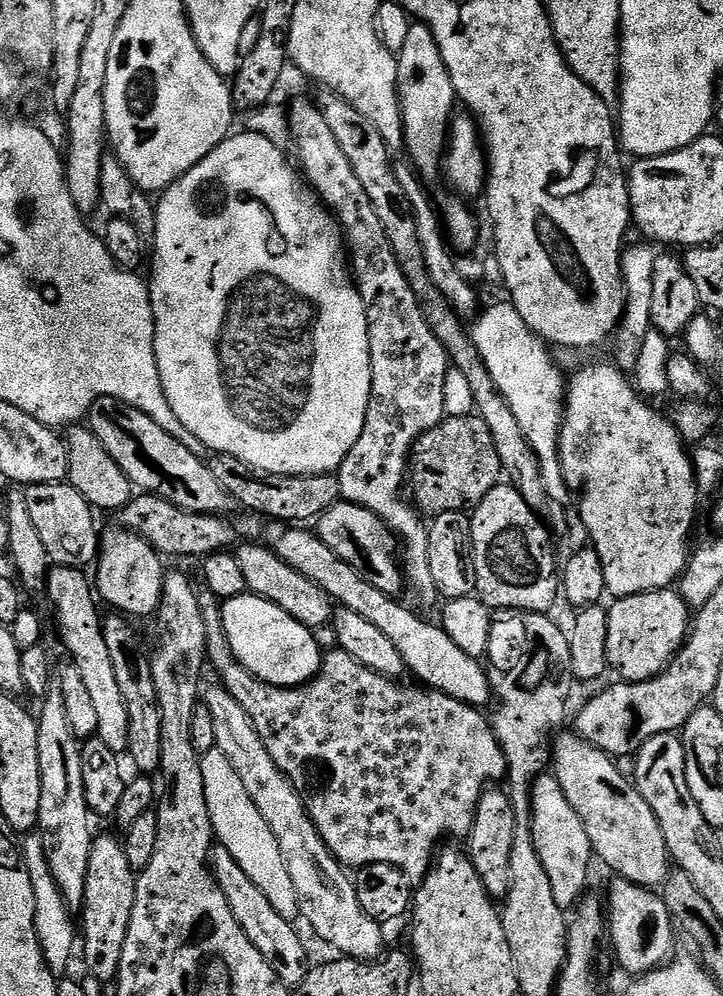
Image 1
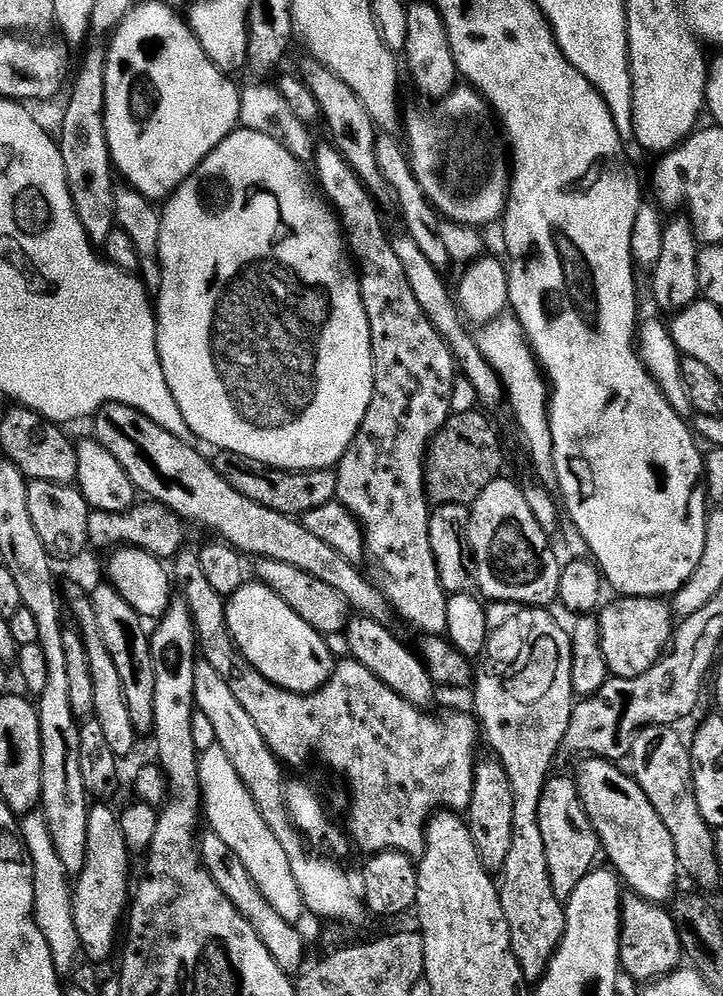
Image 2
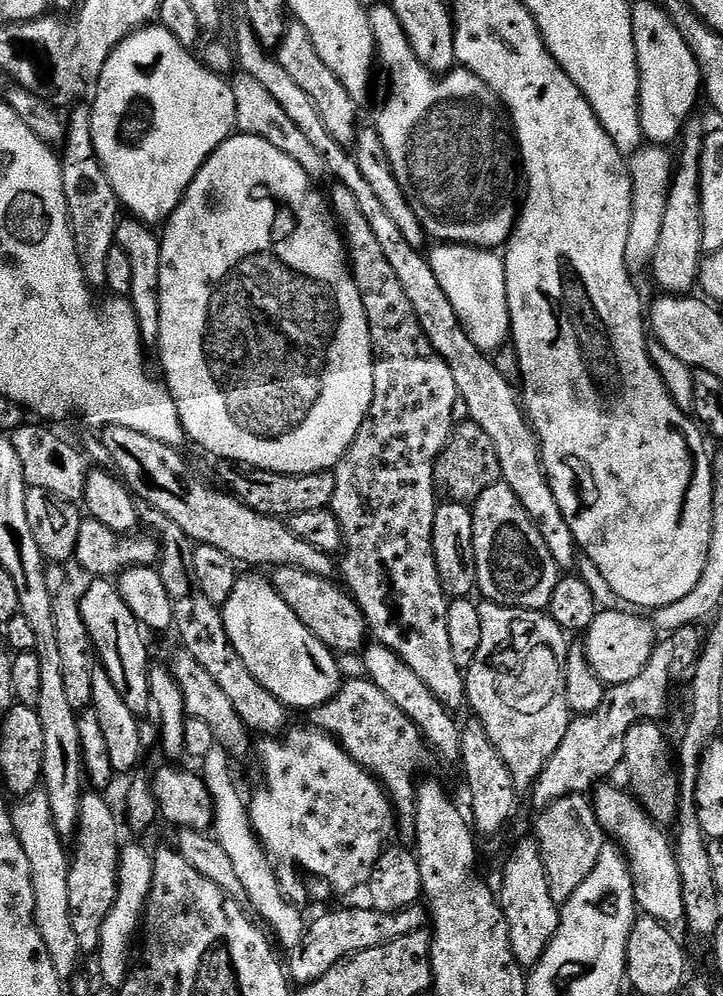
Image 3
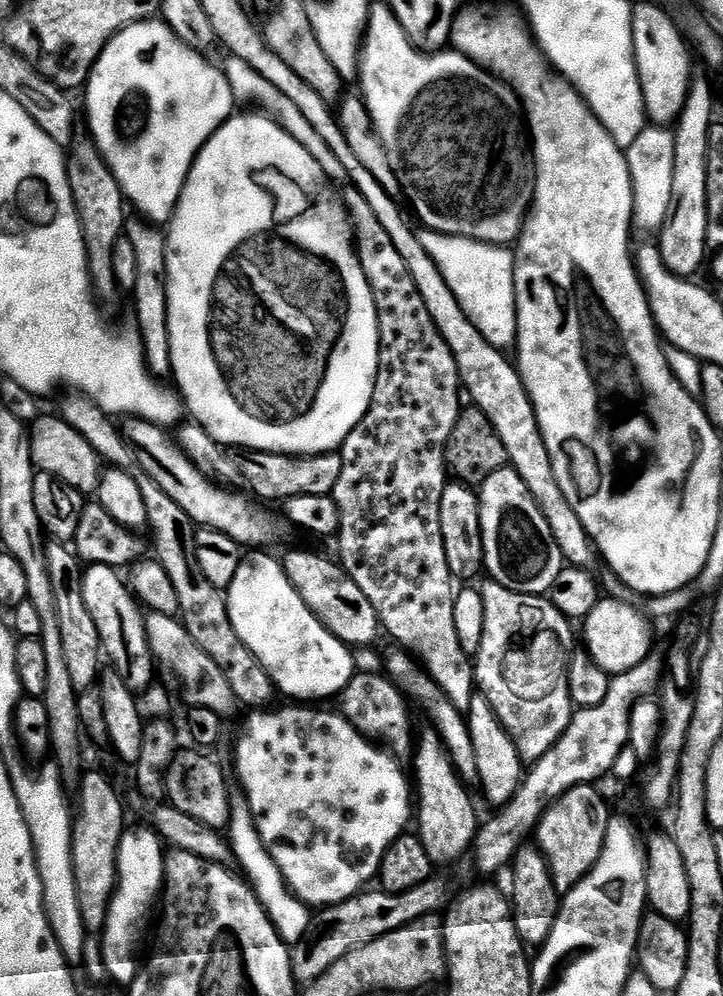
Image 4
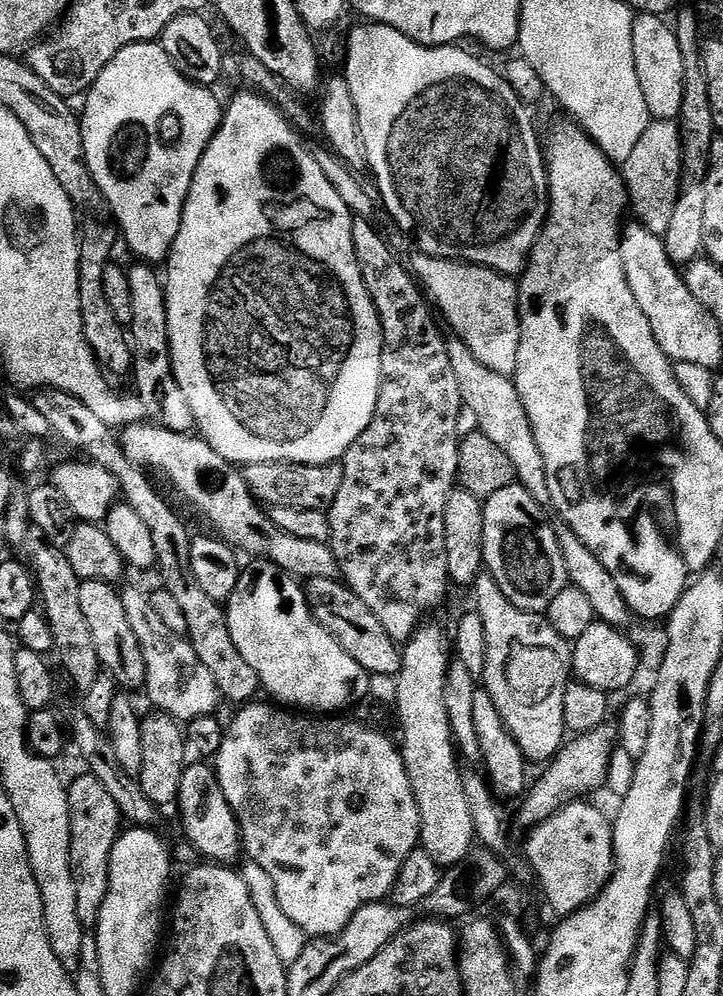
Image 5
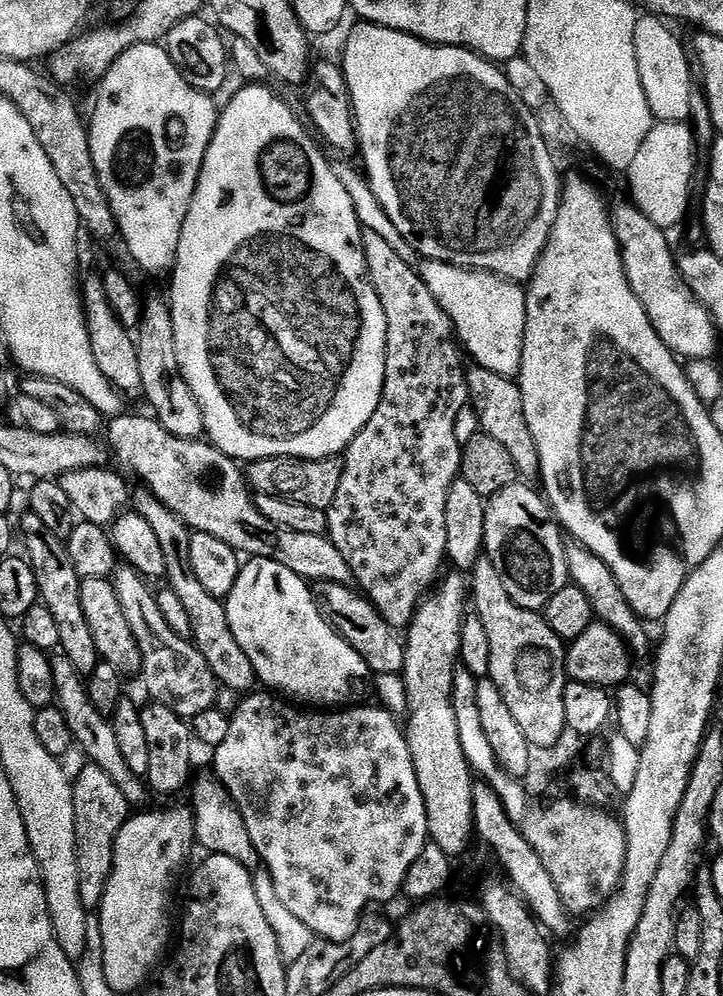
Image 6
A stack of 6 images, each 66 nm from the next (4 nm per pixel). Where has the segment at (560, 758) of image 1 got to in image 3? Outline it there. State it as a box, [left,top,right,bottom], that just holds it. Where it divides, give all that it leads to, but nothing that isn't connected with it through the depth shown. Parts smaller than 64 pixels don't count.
[594,783,685,926]

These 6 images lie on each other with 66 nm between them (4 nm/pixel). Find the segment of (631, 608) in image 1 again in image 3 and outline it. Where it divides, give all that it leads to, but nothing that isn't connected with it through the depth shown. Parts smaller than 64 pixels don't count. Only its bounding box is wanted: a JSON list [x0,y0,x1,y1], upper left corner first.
[586,611,658,686]

